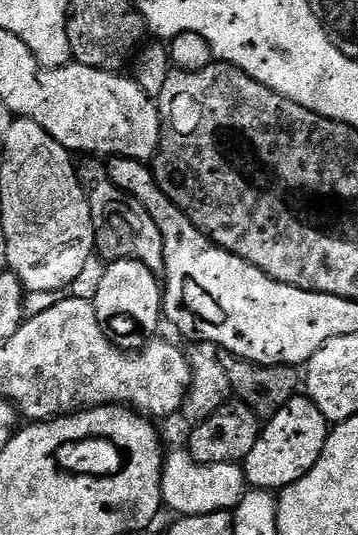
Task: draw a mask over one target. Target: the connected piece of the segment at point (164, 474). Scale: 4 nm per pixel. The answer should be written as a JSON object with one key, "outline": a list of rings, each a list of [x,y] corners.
{"outline":[[[188,451],[173,452],[164,457],[161,470],[161,498],[166,509],[178,517],[198,516],[212,512],[229,512],[245,495],[245,470],[241,464],[197,464]]]}

